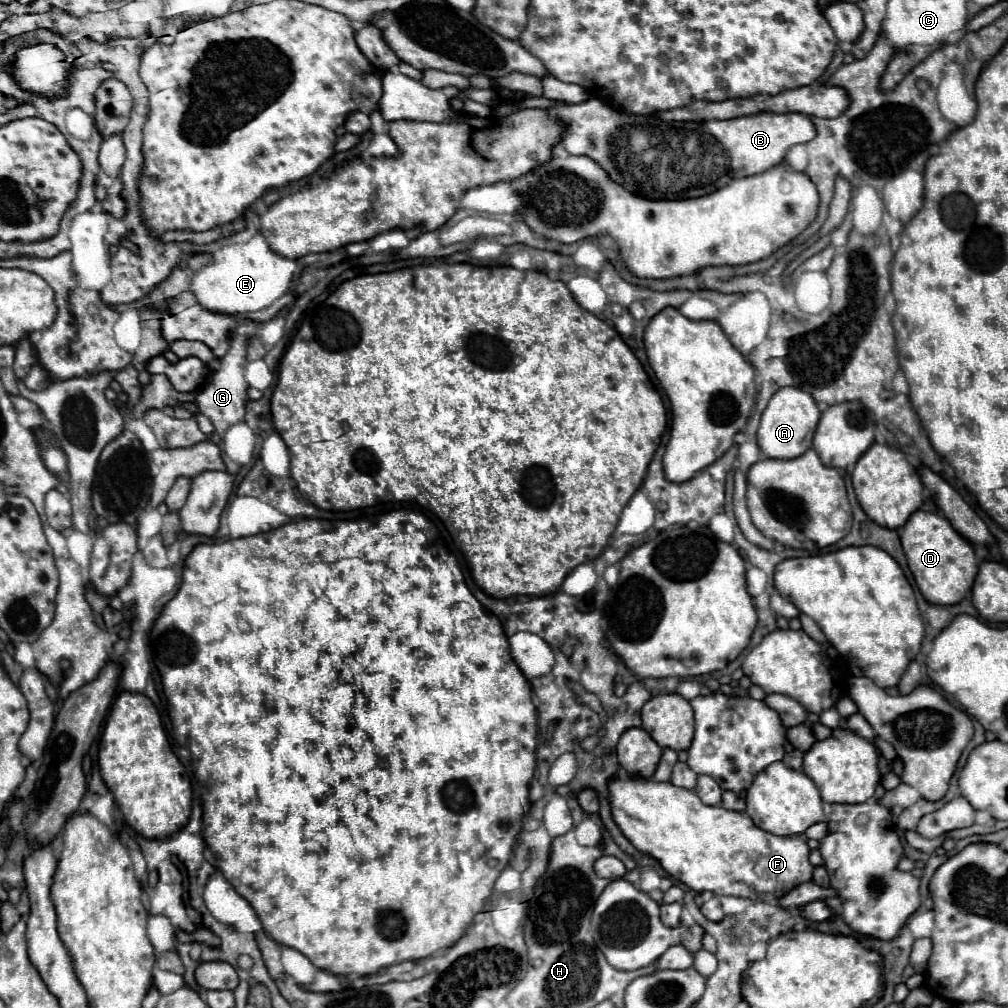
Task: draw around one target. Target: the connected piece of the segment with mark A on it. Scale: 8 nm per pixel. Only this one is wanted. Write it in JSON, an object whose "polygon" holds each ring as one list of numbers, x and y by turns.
{"polygon":[[799,387,779,389,771,397,767,409,761,415,761,425,757,431,757,441,759,441,761,451,773,459,793,459,793,457,801,455,801,451,805,451,805,447,811,447,815,427,819,423,819,415,821,415,821,411,815,403,813,395,809,395,807,391,801,391]]}

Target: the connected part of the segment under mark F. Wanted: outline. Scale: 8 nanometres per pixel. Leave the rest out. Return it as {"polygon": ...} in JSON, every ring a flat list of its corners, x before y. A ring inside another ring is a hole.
{"polygon":[[613,777,607,783,611,815,621,829,621,833,633,843,637,851,653,857,659,865,673,875,677,881,685,883,689,889,701,893,711,891,715,895,733,895,753,901,769,901,783,897,793,887,811,881,813,867,809,863,809,847,799,837,777,837,773,833,761,831,745,813,727,811,721,805,705,805,697,799,695,791,675,787,669,781,651,781,643,777]]}

